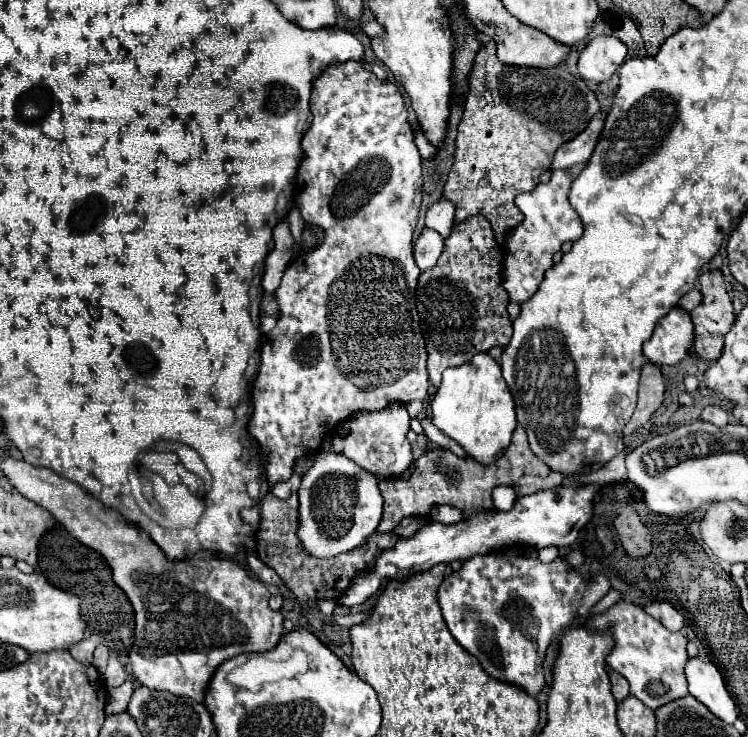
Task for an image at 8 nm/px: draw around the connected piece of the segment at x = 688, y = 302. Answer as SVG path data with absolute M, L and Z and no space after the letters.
M695 287L695 289L691 289L687 295L683 295L683 299L679 301L679 307L689 313L689 311L693 311L693 309L701 303L701 299L703 299L703 297L701 297L701 291Z

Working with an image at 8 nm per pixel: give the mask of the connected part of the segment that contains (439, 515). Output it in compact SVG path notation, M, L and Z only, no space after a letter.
M435 507L435 509L431 511L429 519L451 525L451 523L459 523L459 521L463 519L463 513L459 513L459 511L453 509L453 507Z

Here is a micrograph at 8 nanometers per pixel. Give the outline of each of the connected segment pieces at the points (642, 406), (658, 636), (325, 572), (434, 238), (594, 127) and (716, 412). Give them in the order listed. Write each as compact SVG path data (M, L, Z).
M647 363L643 367L641 373L641 383L639 383L639 401L637 401L637 409L631 417L631 421L625 425L623 435L631 437L637 429L645 427L645 423L649 423L651 415L659 409L659 405L665 399L665 383L661 377L661 371L657 365Z
M621 601L613 605L607 613L597 615L587 621L589 627L611 625L615 635L615 647L607 657L607 665L621 673L629 685L631 695L635 695L649 709L657 709L669 701L687 695L687 679L683 667L687 663L687 639L681 633L671 633L657 619L645 615L645 611L633 603Z
M267 493L267 497L261 499L261 527L255 533L255 541L257 541L257 557L279 575L279 579L285 583L285 587L299 601L339 597L347 589L351 579L359 571L363 571L371 565L371 561L375 559L375 555L379 551L391 547L391 539L395 543L399 539L393 531L377 533L369 543L365 543L349 553L343 553L331 561L319 559L319 557L309 555L297 539L297 507L299 507L297 493L293 493L289 499L277 499L275 495Z
M425 227L425 229L421 231L421 235L417 237L417 241L415 241L415 251L413 251L419 269L421 269L421 271L431 269L431 267L437 263L441 251L443 251L443 237L441 237L437 231Z
M603 109L597 111L581 135L571 139L569 143L563 143L553 155L551 169L569 169L577 163L585 163L591 157L591 153L599 141L599 135L605 125L605 117L607 117L607 113Z
M717 405L705 407L703 413L701 413L701 417L703 417L703 421L709 421L709 423L713 423L717 427L725 427L727 425L727 419L729 419L727 411L721 409L721 407L717 407Z

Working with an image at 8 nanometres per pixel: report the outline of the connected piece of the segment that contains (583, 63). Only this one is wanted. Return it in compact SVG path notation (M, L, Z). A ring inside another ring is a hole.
M613 35L593 37L579 55L579 75L585 81L609 81L611 75L623 65L625 55L625 43Z

